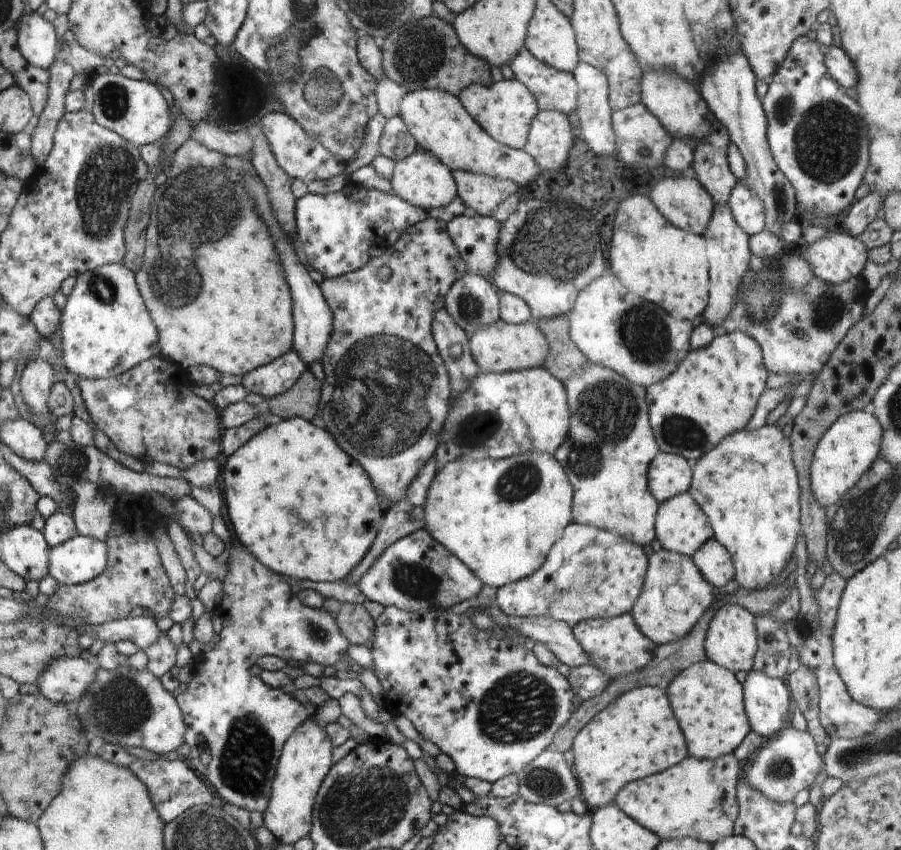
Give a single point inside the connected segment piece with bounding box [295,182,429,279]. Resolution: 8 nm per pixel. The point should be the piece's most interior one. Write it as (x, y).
(336, 230)

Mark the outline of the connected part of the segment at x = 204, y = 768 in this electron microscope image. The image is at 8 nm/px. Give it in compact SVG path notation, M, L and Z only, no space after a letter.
M240 542L229 558L228 568L228 574L221 580L223 598L217 609L223 624L220 640L212 652L204 656L198 676L176 698L186 719L185 739L191 748L187 760L189 765L204 776L212 788L215 786L224 802L263 814L271 797L271 784L284 743L296 727L309 718L309 714L292 694L268 686L259 676L252 675L250 668L258 657L264 655L276 655L286 662L317 662L335 666L347 657L349 642L339 631L333 614L324 608L306 606L297 595L292 594L285 577L264 566Z

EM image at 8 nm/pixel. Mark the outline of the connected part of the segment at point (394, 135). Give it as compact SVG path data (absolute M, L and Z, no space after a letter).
M400 115L389 118L384 125L379 143L379 154L398 162L418 150L414 137L408 132Z

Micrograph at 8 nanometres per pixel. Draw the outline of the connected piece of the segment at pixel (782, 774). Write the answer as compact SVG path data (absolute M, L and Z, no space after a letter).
M789 724L780 734L768 739L748 762L742 763L741 778L746 779L752 788L759 790L770 800L785 803L793 802L794 796L800 790L811 788L822 768L823 759L816 751L812 735L808 731L799 731Z

